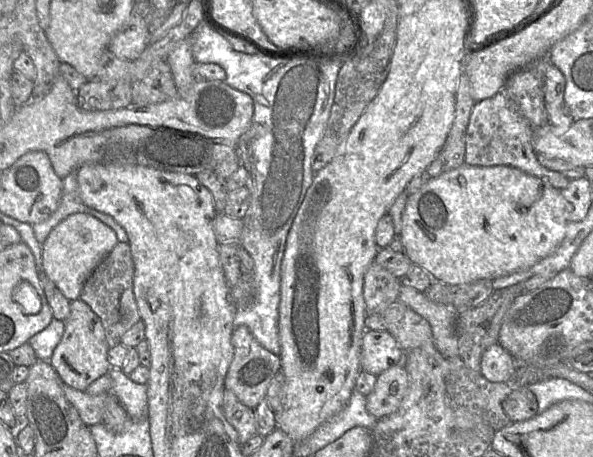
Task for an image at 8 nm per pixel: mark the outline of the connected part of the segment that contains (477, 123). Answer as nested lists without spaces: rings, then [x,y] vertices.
[[[504,90],[495,96],[476,102],[465,134],[465,163],[472,166],[511,166],[536,176],[557,189],[564,189],[570,179],[542,166],[532,144],[533,127],[508,98]]]

